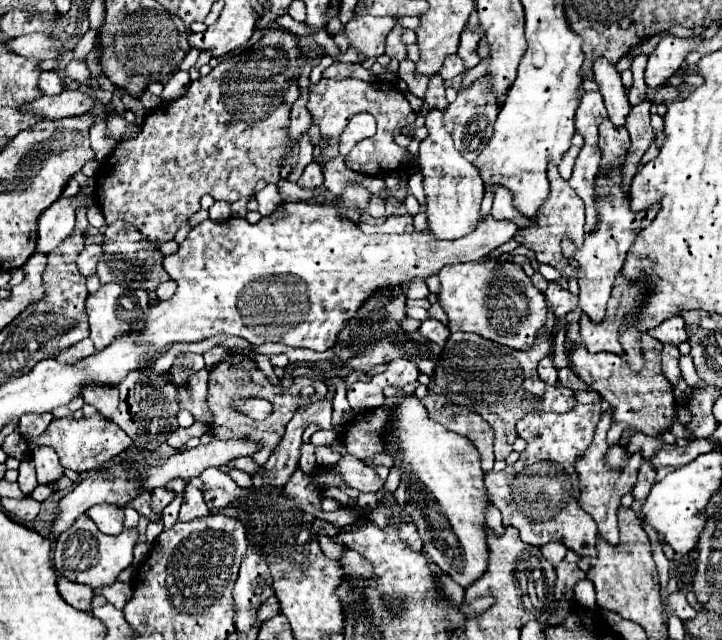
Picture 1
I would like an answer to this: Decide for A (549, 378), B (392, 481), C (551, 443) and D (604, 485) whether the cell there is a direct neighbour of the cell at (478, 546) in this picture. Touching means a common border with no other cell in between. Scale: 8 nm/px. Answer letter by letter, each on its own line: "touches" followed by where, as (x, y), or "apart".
A: apart
B: touches (400, 478)
C: touches (486, 489)
D: apart

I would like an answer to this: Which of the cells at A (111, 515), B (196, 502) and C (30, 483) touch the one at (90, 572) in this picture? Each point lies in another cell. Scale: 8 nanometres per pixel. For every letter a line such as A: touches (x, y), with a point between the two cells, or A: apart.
A: touches (99, 529)
B: apart
C: apart

